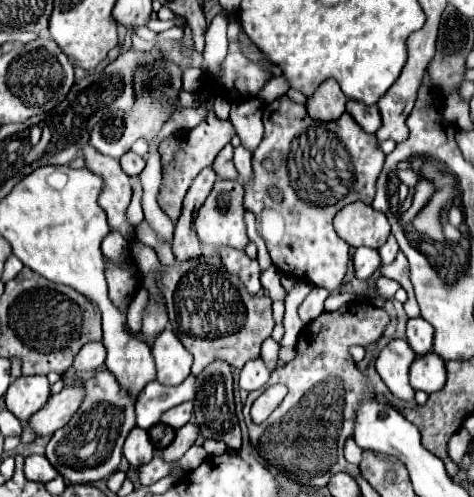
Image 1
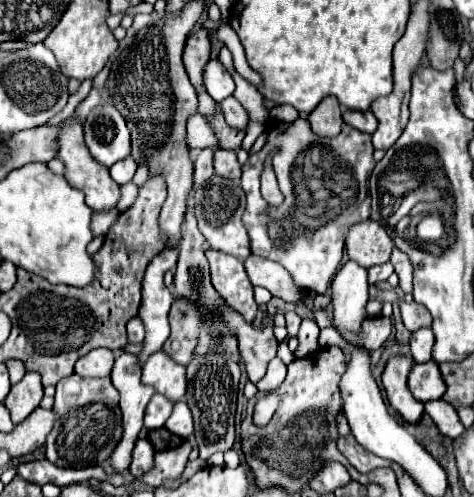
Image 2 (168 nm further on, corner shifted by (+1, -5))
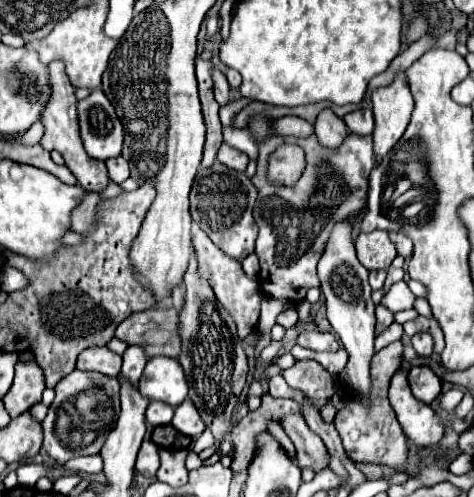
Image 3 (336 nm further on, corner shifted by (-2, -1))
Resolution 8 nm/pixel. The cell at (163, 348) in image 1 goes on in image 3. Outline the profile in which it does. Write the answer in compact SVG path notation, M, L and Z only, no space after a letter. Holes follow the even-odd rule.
M150 358L140 378L140 394L148 400L160 400L172 408L180 406L188 396L188 384L178 360Z

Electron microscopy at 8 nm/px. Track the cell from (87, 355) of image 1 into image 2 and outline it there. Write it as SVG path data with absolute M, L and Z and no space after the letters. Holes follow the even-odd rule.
M97 348L97 350L85 354L81 360L77 360L75 372L83 378L109 376L111 368L113 368L113 360L115 360L115 352L111 352L109 348Z

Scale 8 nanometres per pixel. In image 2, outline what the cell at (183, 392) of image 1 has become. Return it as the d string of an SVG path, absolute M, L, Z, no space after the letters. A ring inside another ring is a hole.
M155 392L145 410L145 428L155 430L155 428L165 426L167 418L171 416L171 410L173 410L173 402L165 400L165 396Z

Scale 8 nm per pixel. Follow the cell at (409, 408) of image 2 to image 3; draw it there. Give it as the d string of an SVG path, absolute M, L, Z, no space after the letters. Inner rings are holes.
M400 370L398 374L392 376L388 396L406 438L414 446L430 448L442 440L444 436L442 420L428 404L412 396L408 380L406 380L406 370Z

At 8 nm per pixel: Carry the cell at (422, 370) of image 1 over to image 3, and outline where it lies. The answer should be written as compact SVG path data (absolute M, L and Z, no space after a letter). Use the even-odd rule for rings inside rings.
M416 366L416 368L410 368L408 372L408 382L410 382L410 388L412 388L412 394L426 402L426 404L432 404L440 390L442 390L442 382L440 378L434 374L432 368L428 366Z

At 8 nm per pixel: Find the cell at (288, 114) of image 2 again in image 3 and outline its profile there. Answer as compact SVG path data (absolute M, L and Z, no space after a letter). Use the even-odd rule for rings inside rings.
M322 110L316 118L316 138L324 148L338 148L348 136L348 128L342 118L338 118L332 110Z

